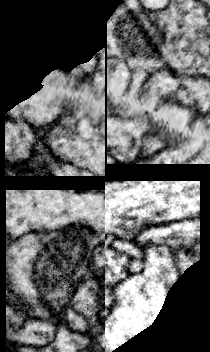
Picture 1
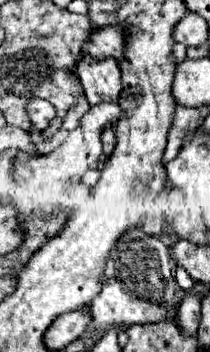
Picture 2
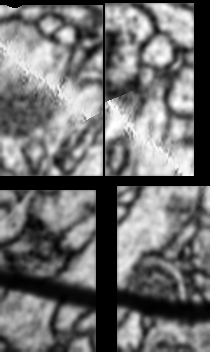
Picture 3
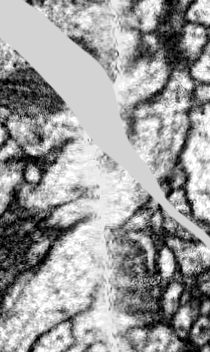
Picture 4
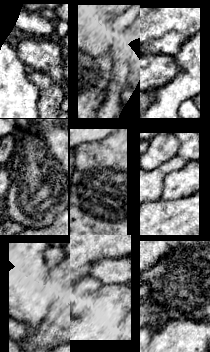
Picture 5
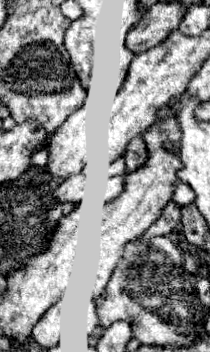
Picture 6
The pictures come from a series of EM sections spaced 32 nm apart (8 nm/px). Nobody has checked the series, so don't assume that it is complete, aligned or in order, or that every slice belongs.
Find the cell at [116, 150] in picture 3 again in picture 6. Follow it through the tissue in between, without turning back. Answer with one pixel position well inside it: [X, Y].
[135, 155]

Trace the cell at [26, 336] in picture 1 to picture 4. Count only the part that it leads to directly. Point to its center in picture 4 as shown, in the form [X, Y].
[171, 300]

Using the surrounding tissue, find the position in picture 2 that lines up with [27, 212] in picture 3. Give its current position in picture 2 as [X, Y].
[12, 174]

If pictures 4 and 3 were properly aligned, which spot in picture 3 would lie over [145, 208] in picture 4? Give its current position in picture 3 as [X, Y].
[178, 241]

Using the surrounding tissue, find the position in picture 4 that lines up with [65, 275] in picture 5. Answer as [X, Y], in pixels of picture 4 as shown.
[156, 165]

